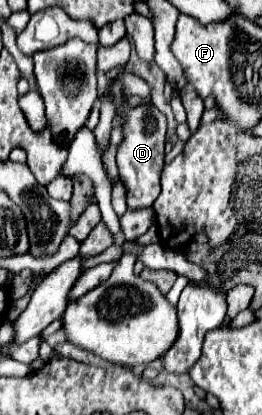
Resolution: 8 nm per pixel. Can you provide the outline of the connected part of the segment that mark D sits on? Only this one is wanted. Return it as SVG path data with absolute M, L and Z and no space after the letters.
M121 104L121 110L127 116L123 126L123 142L117 150L117 166L119 178L127 192L127 206L129 210L137 208L151 208L157 194L159 194L159 176L163 170L163 146L165 146L165 116L155 106L139 106L129 108L129 104Z

